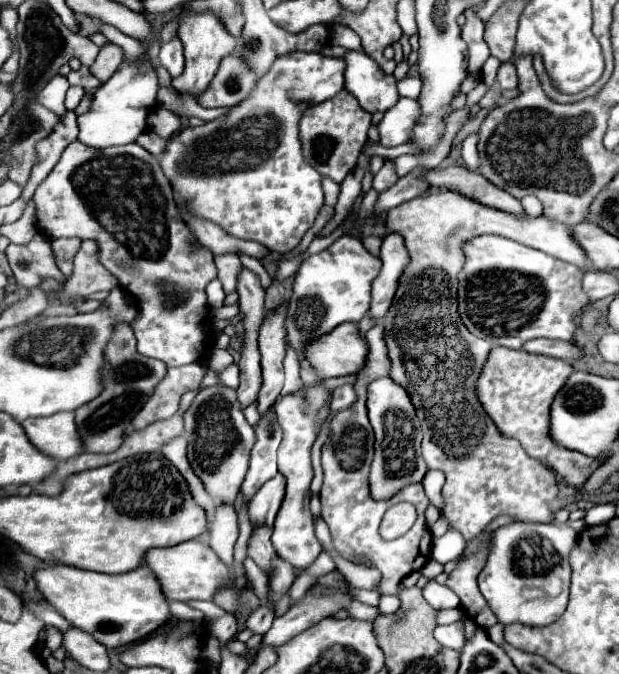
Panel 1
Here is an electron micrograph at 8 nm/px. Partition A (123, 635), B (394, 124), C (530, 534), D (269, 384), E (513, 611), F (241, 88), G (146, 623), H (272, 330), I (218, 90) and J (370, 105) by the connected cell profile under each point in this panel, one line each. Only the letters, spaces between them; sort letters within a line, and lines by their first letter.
A G
B
C E
D H
F I
J

